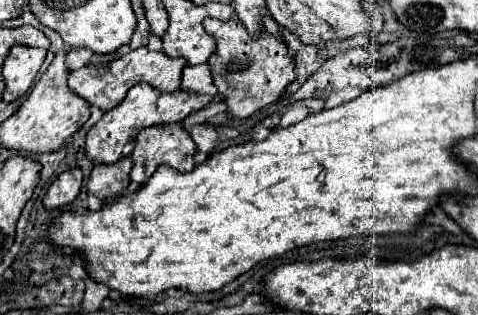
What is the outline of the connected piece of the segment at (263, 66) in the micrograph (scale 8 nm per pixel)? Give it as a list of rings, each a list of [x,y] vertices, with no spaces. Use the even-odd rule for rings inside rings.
[[[207,18],[203,26],[207,34],[215,38],[217,44],[215,54],[209,58],[209,68],[217,92],[223,96],[223,102],[227,104],[229,118],[239,118],[239,120],[249,118],[263,106],[273,104],[283,94],[283,90],[295,80],[293,60],[285,44],[275,40],[265,30],[259,36],[251,38],[245,26],[239,22],[239,18],[231,18],[229,22]]]

